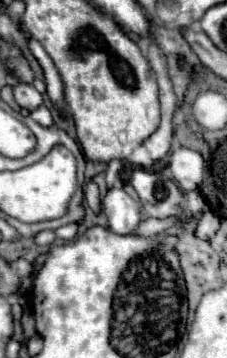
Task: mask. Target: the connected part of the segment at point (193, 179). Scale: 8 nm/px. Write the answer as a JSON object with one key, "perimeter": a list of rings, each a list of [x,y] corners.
{"perimeter":[[[176,149],[170,157],[170,171],[182,189],[198,189],[204,177],[204,159],[192,149]]]}

